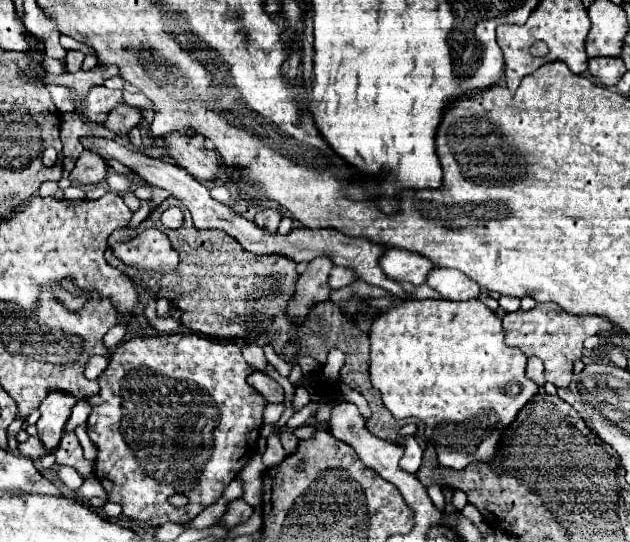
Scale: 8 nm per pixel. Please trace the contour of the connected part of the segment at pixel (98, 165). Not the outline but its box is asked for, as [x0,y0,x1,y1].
[70,150,108,184]

